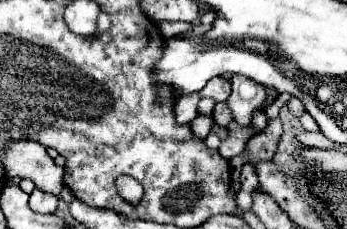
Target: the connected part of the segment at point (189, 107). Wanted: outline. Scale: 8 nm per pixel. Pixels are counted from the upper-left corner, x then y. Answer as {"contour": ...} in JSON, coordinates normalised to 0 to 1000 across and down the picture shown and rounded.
{"contour":[[[542,415],[542,424],[513,424],[501,450],[501,511],[513,546],[542,546],[559,511],[565,511],[565,450],[576,441],[576,424]]]}

